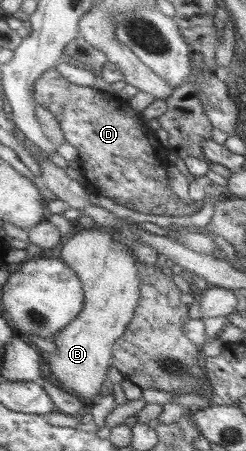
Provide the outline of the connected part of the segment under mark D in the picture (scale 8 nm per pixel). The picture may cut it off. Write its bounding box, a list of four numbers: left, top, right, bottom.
[33,67,199,216]

